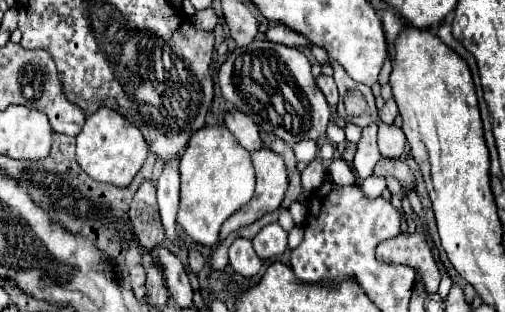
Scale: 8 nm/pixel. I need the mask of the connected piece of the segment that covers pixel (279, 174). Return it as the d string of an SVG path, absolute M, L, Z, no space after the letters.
M260 148L260 150L252 152L252 162L254 162L254 170L256 170L254 198L246 206L242 206L236 214L232 214L232 218L228 218L228 222L224 222L220 242L230 232L256 222L258 218L262 218L268 212L274 212L282 204L282 198L288 188L284 160L276 152L272 152L268 148Z

